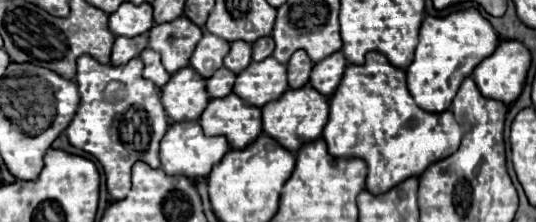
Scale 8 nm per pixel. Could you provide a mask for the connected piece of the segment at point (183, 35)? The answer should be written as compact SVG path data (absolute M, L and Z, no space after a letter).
M181 16L173 22L157 24L149 30L149 48L157 50L169 74L189 66L189 58L201 40L201 28Z

